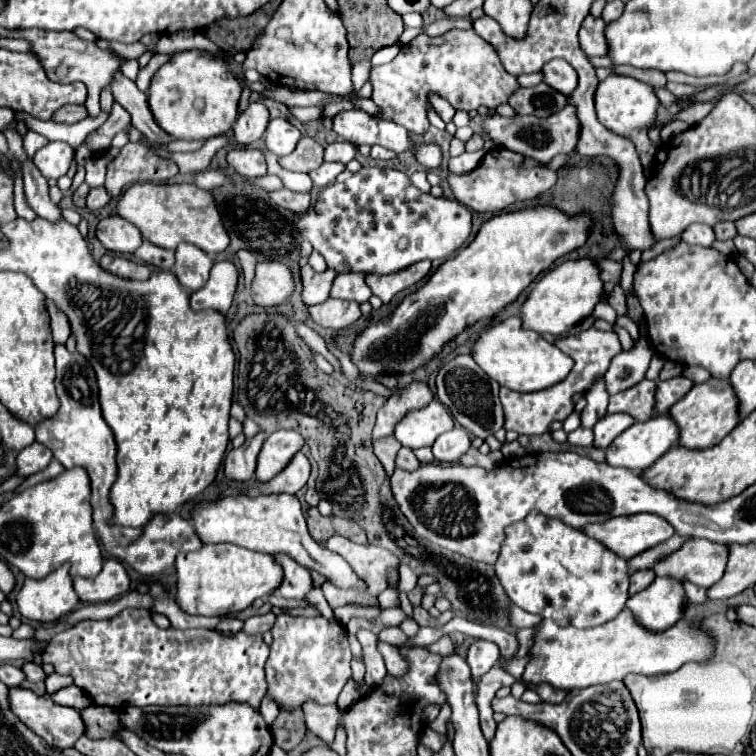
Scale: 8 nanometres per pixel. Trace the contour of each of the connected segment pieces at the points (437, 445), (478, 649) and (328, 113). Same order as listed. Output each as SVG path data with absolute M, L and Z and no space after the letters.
M457 425L451 431L447 431L435 439L433 455L437 461L453 463L453 461L459 461L459 455L463 455L469 447L471 447L469 433Z
M477 639L467 651L467 665L475 679L483 677L495 665L497 659L499 659L497 645L485 639Z
M343 100L340 103L328 104L325 106L325 109L323 110L323 118L333 117L341 111L350 110L352 108L353 105L350 102L348 102L348 100Z

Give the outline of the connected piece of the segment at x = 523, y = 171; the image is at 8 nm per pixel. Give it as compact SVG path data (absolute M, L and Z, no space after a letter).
M495 147L481 159L481 163L471 173L465 173L465 175L449 173L447 183L449 183L455 199L459 203L463 203L465 207L469 207L471 211L501 213L517 203L535 199L541 193L545 193L547 189L551 189L557 183L557 171L545 167L543 163L539 163L531 157L513 153L503 147Z

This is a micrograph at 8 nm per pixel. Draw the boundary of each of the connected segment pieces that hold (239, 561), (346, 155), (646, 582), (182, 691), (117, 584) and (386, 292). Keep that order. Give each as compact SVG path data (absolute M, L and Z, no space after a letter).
M235 543L203 545L199 551L179 553L175 559L177 591L175 599L181 611L189 615L217 617L225 613L239 613L253 605L255 599L269 595L279 587L283 569L273 561L271 555L255 553Z
M345 141L327 145L323 153L323 161L337 161L337 163L349 163L353 157L355 157L355 145Z
M641 569L641 571L635 571L631 573L631 587L629 587L629 595L635 595L639 591L643 591L645 587L649 587L655 579L655 571L651 569Z
M123 609L119 615L107 621L81 621L75 627L57 633L43 649L45 663L51 663L61 675L71 675L75 685L91 695L97 705L107 705L113 709L227 703L231 699L259 709L259 703L267 693L263 669L267 657L269 647L261 635L247 635L243 631L235 635L223 635L213 629L161 629L153 623L149 609Z
M109 559L103 563L103 569L95 579L75 577L73 589L81 603L105 603L129 591L129 577L117 559Z
M419 261L411 267L405 267L403 271L391 273L391 275L367 275L365 283L373 291L373 295L377 295L383 303L389 303L393 299L393 295L397 295L399 291L421 281L429 273L429 269L431 269L431 261Z

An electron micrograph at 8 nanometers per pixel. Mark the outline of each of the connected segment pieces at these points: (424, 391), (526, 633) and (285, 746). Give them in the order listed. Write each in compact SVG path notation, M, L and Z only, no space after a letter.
M415 381L415 383L409 383L405 387L399 387L397 391L393 391L393 395L385 399L383 407L377 413L373 439L393 435L395 423L399 423L399 419L407 411L425 407L427 403L431 403L431 399L433 399L433 393L431 393L429 385L423 381Z
M529 627L529 629L523 629L517 633L517 643L519 643L519 649L515 653L515 657L525 657L527 655L527 649L533 645L533 635L535 635L535 627Z
M297 707L293 711L279 709L279 715L277 715L275 723L271 725L271 733L273 733L275 745L281 747L283 751L291 751L295 745L299 745L301 743L299 723L305 723L301 707Z

